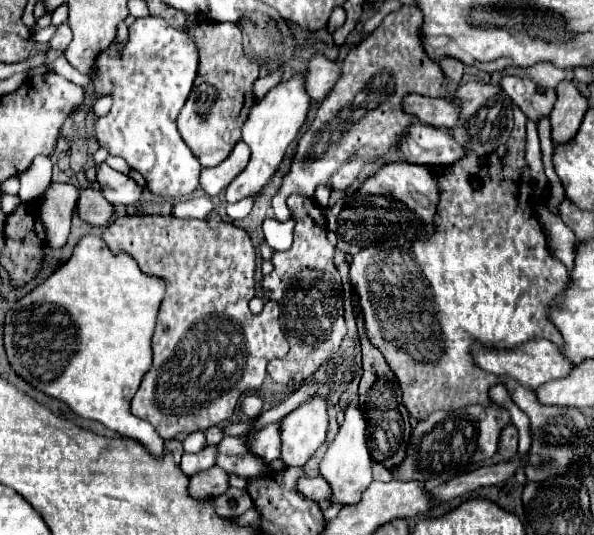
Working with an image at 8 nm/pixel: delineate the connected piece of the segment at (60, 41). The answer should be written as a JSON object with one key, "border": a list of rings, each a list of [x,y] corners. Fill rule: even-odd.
{"border":[[[61,23],[57,27],[57,31],[55,31],[55,35],[49,39],[47,49],[59,49],[59,51],[63,51],[69,45],[69,41],[71,41],[71,29],[69,29],[69,25]]]}

